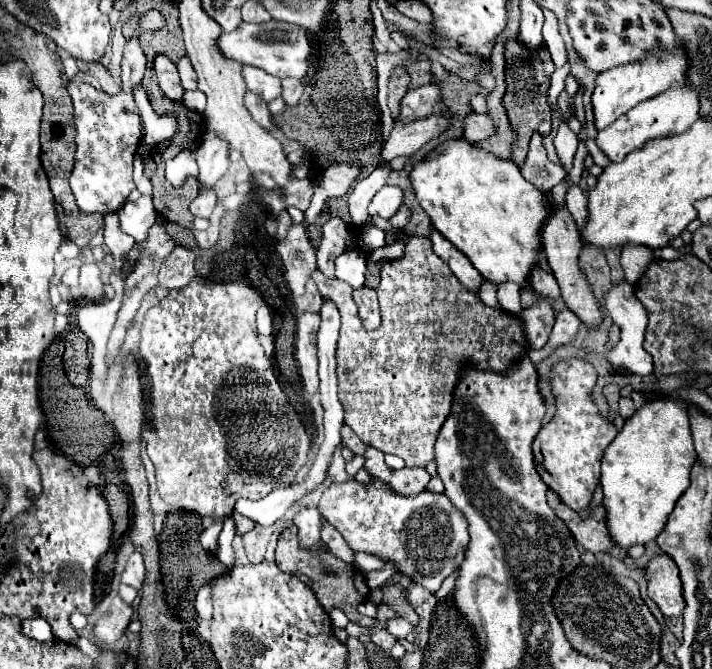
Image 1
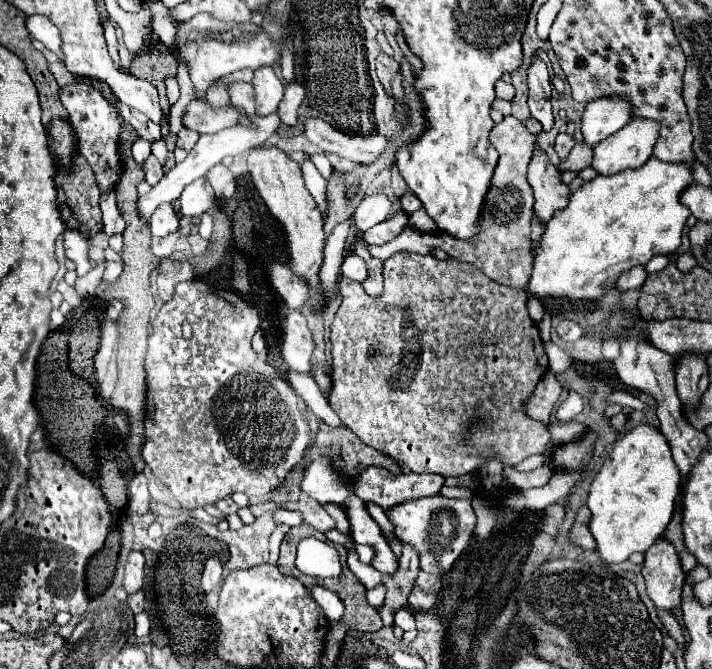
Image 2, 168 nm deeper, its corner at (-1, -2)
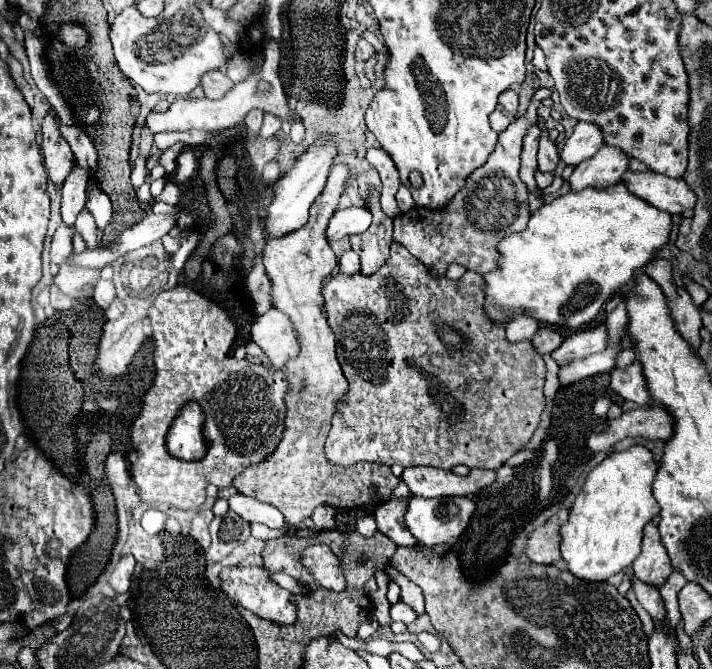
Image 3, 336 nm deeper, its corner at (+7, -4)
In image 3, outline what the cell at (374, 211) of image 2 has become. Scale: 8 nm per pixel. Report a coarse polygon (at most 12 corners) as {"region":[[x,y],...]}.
{"region":[[340,208],[328,222],[326,240],[368,230],[366,208]]}

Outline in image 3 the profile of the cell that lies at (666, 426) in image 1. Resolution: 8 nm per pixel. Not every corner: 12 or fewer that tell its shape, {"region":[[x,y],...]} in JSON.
{"region":[[632,446],[588,474],[560,528],[576,578],[634,562],[658,466]]}

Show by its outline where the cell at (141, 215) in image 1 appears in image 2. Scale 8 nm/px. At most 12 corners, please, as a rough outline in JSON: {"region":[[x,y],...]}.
{"region":[[276,112],[254,116],[254,128],[202,134],[186,160],[138,198],[148,222],[160,204],[226,156],[264,144],[276,132]]}

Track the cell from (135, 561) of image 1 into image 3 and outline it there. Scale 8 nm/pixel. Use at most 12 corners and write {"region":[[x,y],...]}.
{"region":[[120,558],[108,584],[120,594],[128,592],[134,558]]}

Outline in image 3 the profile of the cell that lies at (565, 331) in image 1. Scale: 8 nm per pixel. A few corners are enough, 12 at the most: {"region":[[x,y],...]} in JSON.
{"region":[[540,326],[530,344],[538,354],[550,354],[562,344],[562,336]]}

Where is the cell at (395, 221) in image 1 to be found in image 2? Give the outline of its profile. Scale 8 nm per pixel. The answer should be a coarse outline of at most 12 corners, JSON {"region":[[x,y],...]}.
{"region":[[412,192],[400,198],[402,210],[412,214],[422,206]]}

